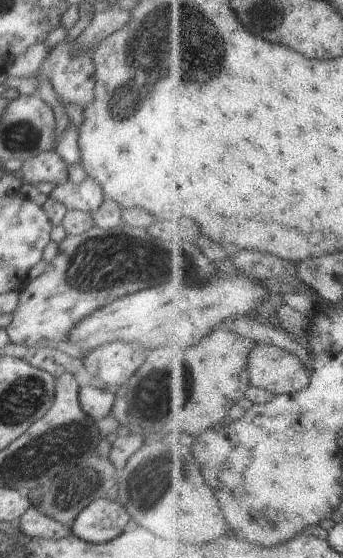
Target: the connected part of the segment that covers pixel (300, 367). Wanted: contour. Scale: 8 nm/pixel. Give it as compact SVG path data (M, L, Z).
M259 345L250 357L250 379L268 394L294 394L310 387L313 374L302 359L277 345Z

